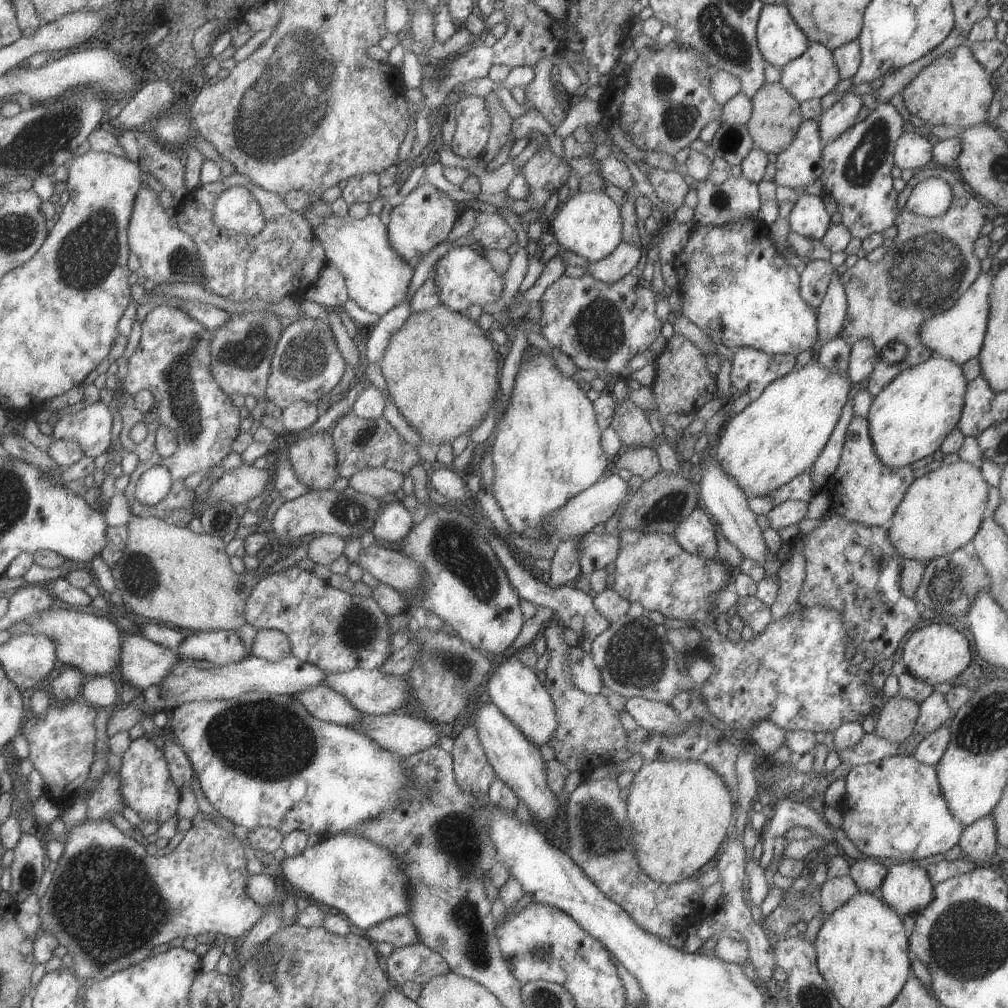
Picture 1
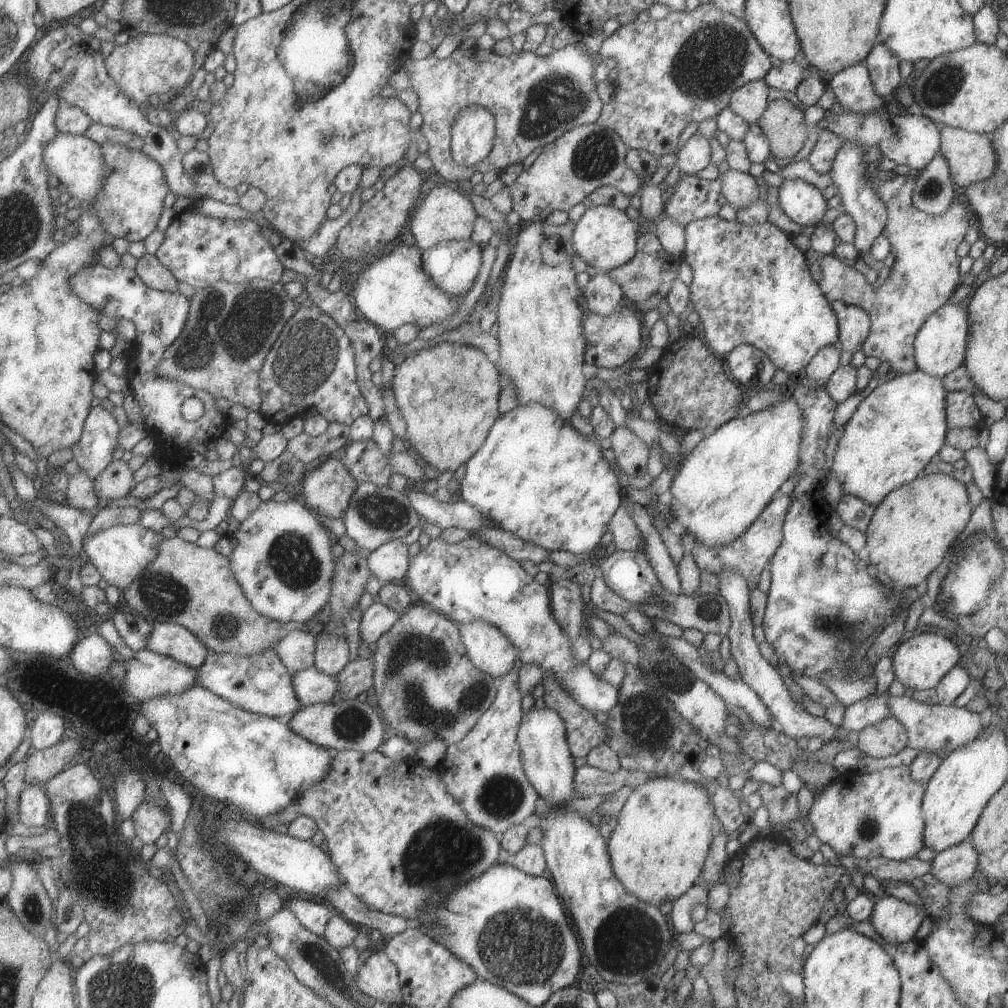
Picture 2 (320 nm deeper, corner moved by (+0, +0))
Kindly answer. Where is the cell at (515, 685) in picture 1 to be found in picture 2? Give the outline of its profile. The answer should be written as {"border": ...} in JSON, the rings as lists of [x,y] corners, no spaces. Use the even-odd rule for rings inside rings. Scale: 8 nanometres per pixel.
{"border":[[[547,707],[543,710],[532,708],[527,714],[523,714],[516,737],[522,769],[539,798],[549,805],[559,805],[569,802],[571,798],[575,797],[574,758],[569,752],[564,724],[557,712]]]}

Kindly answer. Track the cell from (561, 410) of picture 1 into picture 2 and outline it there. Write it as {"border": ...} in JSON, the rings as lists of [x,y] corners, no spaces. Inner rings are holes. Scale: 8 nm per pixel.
{"border":[[[569,220],[565,221],[562,225],[551,225],[546,221],[528,224],[521,223],[519,225],[514,247],[510,248],[511,259],[509,260],[509,266],[507,266],[507,270],[504,272],[505,276],[502,278],[503,281],[498,284],[500,289],[500,297],[497,305],[495,329],[493,332],[498,339],[499,344],[499,359],[496,363],[496,366],[498,367],[499,372],[506,373],[509,378],[511,378],[511,382],[516,388],[518,405],[539,403],[554,408],[555,412],[567,422],[569,422],[569,418],[571,414],[573,414],[573,411],[577,409],[576,406],[578,400],[581,397],[586,396],[588,392],[585,376],[583,375],[583,372],[581,372],[581,366],[583,366],[584,362],[584,348],[586,343],[584,330],[582,327],[582,317],[584,316],[585,312],[578,301],[578,299],[582,298],[582,290],[579,289],[575,283],[576,273],[573,271],[573,267],[571,266],[571,257],[575,255],[574,248],[572,247],[573,229],[574,223]],[[549,236],[555,236],[555,238],[557,238],[557,242],[551,242],[551,244],[561,246],[561,262],[559,262],[559,264],[553,264],[553,266],[549,266],[547,262],[543,262],[543,260],[541,260],[541,244],[543,244],[543,242],[545,242]]]}

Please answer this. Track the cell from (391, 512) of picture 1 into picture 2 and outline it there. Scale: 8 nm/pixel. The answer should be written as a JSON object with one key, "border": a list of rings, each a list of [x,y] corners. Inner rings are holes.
{"border":[[[402,539],[386,542],[371,552],[368,561],[380,584],[403,583],[408,569],[407,546]]]}

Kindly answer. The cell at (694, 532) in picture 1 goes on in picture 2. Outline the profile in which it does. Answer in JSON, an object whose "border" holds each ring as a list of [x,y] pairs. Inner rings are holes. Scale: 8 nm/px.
{"border":[[[724,568],[724,572],[718,576],[718,594],[721,595],[728,606],[730,620],[726,636],[729,642],[730,654],[738,666],[740,680],[743,681],[760,698],[772,715],[773,722],[781,732],[788,737],[798,739],[801,737],[821,737],[823,742],[835,739],[834,727],[824,717],[814,717],[807,713],[802,706],[798,706],[789,696],[777,668],[767,663],[759,653],[757,643],[752,635],[751,616],[749,615],[749,590],[744,578],[737,572]]]}

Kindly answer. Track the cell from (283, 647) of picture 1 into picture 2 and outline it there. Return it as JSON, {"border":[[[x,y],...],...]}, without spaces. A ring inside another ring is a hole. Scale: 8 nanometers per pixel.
{"border":[[[294,629],[283,635],[276,646],[276,651],[294,674],[316,666],[317,643],[317,635]]]}

